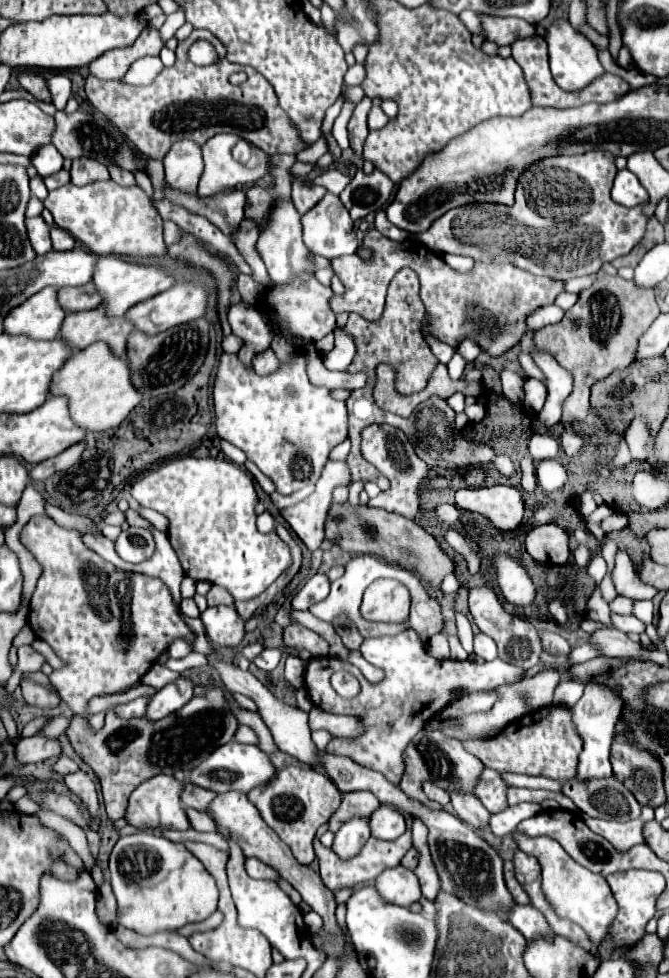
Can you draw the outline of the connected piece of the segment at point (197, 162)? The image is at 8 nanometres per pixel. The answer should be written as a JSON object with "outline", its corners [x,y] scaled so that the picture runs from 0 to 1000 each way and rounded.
{"outline":[[[284,142],[263,144],[245,161],[248,185],[275,197],[293,197],[305,173],[302,150]]]}

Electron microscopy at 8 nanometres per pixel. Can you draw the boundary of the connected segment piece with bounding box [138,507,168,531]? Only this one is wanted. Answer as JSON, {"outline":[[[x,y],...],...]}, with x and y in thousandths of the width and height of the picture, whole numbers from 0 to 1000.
{"outline":[[[206,520],[206,527],[212,527],[218,533],[224,533],[233,541],[242,541],[242,543],[248,543],[248,539],[251,539],[251,533],[248,533],[248,529],[242,527],[242,525],[236,525],[236,522],[227,522],[227,520]]]}

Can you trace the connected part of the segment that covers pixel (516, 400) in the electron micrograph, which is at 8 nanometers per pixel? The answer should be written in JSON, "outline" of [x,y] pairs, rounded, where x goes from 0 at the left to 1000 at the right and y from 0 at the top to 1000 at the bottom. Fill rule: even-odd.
{"outline":[[[753,377],[747,381],[747,388],[750,388],[750,402],[768,412],[768,414],[777,414],[783,410],[783,390],[768,381],[768,379],[759,379]]]}

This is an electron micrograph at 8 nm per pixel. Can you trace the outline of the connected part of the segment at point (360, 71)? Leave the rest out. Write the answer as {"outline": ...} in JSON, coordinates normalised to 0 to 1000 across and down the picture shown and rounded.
{"outline":[[[526,66],[517,77],[514,77],[514,85],[517,87],[538,87],[544,83],[544,66]]]}

